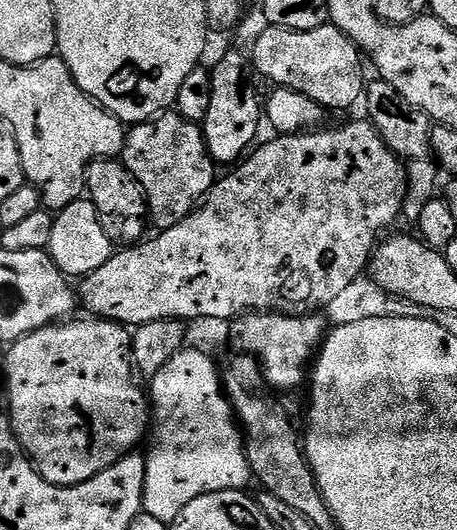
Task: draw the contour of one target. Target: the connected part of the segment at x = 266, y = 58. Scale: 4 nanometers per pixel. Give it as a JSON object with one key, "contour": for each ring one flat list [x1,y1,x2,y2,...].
{"contour":[[328,23,313,31,289,31,274,27,264,30,255,41,255,50,249,53,254,72,258,76,260,73,268,77,272,86,309,95,309,99,327,111,347,109,358,101,360,104,365,93,364,58,358,47,336,25]]}

